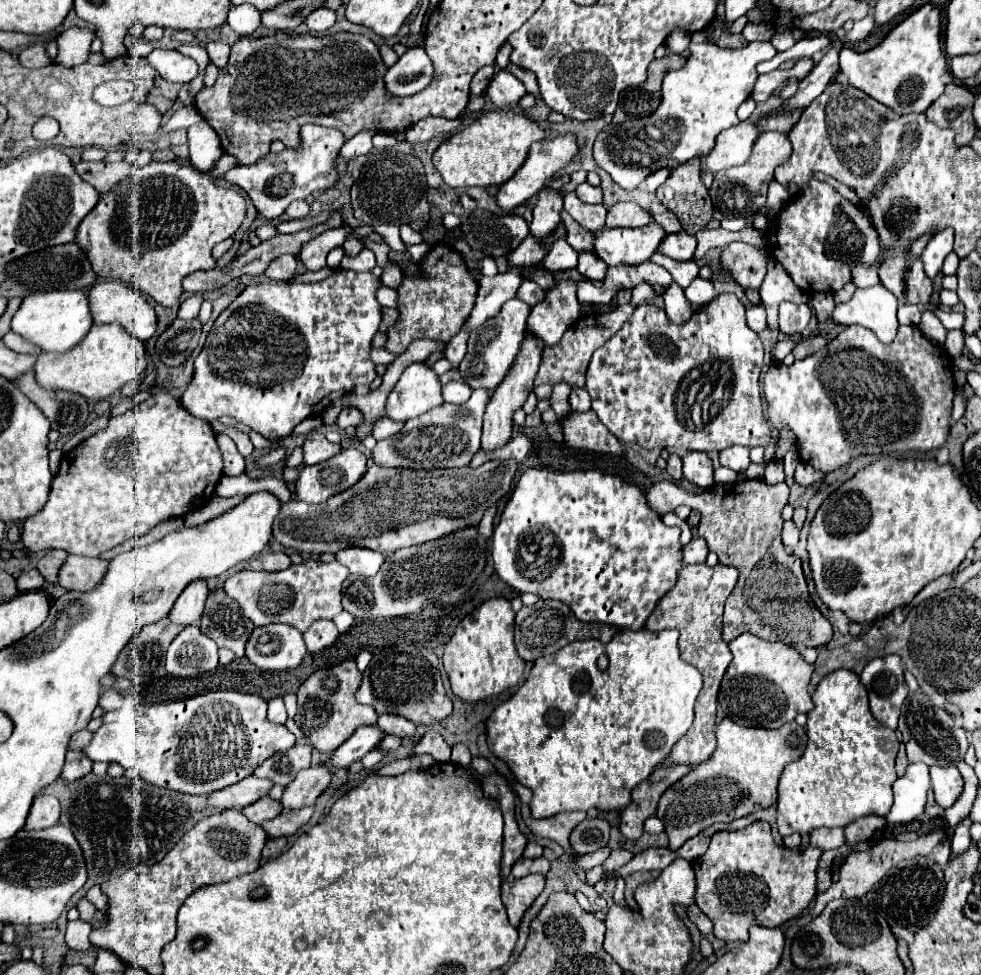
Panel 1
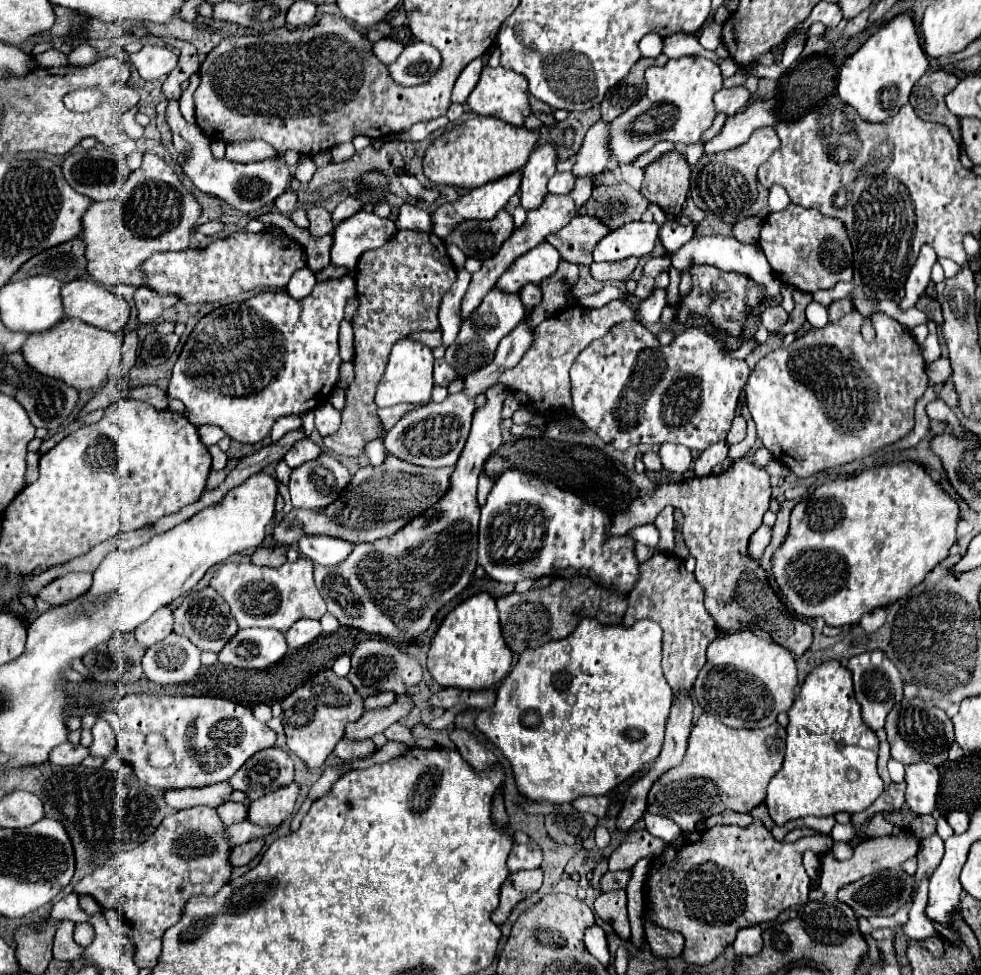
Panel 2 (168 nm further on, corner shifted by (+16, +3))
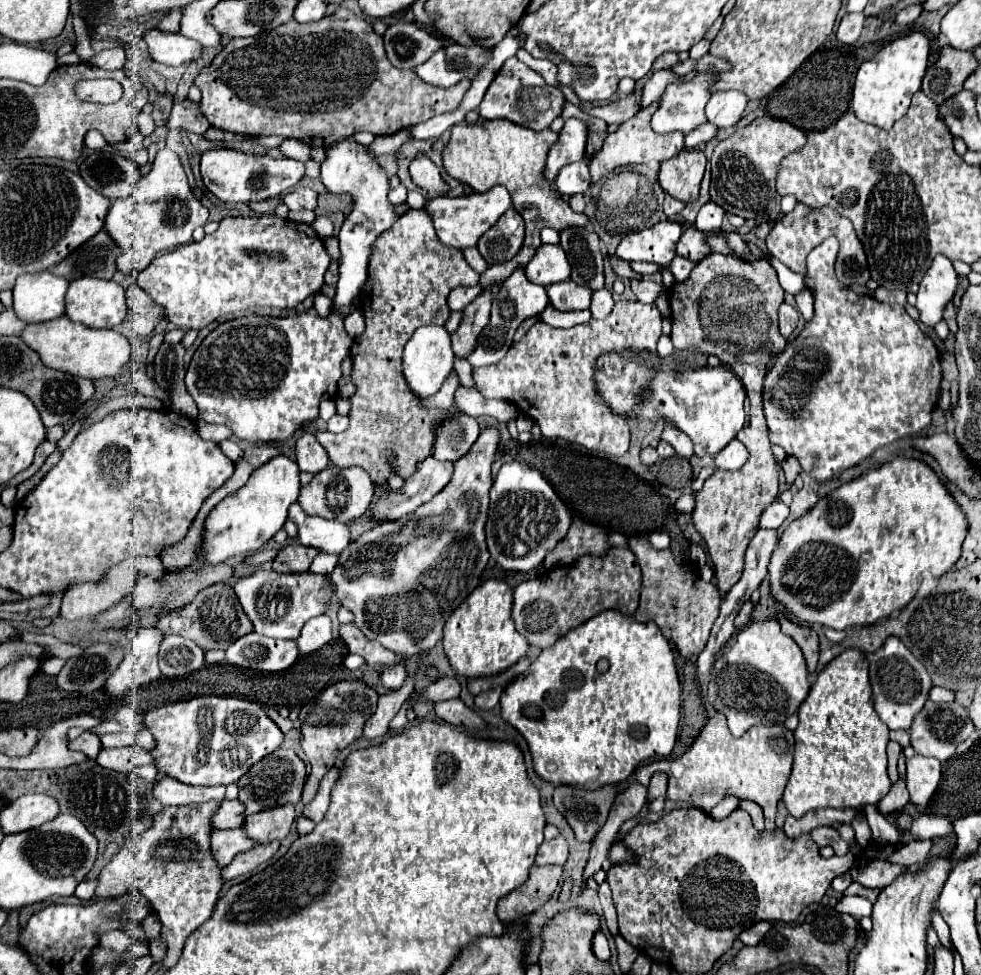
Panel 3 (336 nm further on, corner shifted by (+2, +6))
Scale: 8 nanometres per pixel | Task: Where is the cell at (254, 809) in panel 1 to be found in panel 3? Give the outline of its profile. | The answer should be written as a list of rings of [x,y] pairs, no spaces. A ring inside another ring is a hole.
[[[222,801],[218,813],[214,815],[212,823],[216,829],[238,829],[242,827],[242,823],[246,821],[246,813],[244,813],[246,807],[242,807],[242,803],[236,801]]]

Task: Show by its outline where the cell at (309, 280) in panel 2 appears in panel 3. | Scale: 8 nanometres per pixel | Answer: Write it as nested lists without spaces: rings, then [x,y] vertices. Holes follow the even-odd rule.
[[[316,291],[316,293],[314,293],[314,307],[316,307],[316,311],[318,311],[322,317],[326,317],[328,311],[330,311],[330,307],[332,307],[332,301],[330,301],[322,291]]]

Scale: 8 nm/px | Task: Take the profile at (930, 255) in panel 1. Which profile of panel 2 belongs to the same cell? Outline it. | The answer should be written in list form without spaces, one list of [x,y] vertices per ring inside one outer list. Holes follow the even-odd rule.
[[[922,246],[920,250],[920,256],[914,264],[914,268],[910,270],[908,274],[908,280],[906,280],[906,296],[902,298],[900,302],[900,308],[912,308],[926,292],[928,284],[930,284],[930,270],[936,262],[936,254],[930,246]]]

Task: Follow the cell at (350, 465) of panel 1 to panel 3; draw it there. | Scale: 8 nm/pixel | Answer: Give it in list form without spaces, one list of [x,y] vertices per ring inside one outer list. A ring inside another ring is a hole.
[[[330,463],[326,469],[316,473],[308,485],[300,489],[298,503],[308,515],[318,515],[324,519],[336,519],[342,523],[350,523],[352,519],[360,519],[366,515],[372,495],[374,495],[374,483],[364,469],[360,467],[340,469]]]

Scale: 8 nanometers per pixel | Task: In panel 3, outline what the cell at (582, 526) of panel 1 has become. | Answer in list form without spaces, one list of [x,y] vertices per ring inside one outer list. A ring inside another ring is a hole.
[[[506,463],[500,467],[490,489],[490,513],[486,523],[488,551],[496,563],[506,571],[530,571],[538,567],[544,557],[566,537],[572,525],[572,511],[554,493],[552,485],[540,471],[526,463]],[[534,523],[534,535],[530,525]]]

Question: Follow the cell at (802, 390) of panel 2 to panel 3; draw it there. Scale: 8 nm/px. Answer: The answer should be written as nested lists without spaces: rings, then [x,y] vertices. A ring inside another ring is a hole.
[[[834,237],[824,239],[810,251],[806,285],[816,291],[814,317],[776,357],[764,381],[764,413],[770,441],[794,455],[814,481],[828,481],[836,473],[858,465],[876,449],[928,427],[942,381],[940,357],[932,339],[908,317],[902,305],[860,297],[838,283],[834,275],[836,253],[838,241]]]

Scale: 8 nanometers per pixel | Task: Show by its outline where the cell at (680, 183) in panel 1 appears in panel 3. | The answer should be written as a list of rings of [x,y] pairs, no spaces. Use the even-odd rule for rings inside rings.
[[[684,149],[674,159],[660,165],[660,187],[684,203],[698,199],[700,181],[706,169],[706,157],[698,149]]]

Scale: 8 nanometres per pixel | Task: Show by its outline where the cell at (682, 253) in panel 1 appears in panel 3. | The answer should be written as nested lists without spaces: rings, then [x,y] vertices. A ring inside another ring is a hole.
[[[710,201],[700,209],[700,213],[694,221],[694,227],[702,233],[712,233],[712,231],[718,231],[722,227],[722,219],[724,219],[722,207],[718,207],[714,201]]]

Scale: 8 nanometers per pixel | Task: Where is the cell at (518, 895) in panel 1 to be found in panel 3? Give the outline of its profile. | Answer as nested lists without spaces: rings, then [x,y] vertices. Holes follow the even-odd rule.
[[[534,865],[530,869],[530,879],[522,887],[500,899],[498,903],[500,921],[512,923],[516,921],[516,917],[526,917],[536,909],[540,909],[552,897],[560,875],[562,875],[562,867]]]

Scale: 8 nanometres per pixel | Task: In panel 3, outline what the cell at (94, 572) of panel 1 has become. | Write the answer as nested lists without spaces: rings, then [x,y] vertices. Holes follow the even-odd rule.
[[[130,557],[126,561],[122,561],[120,565],[114,565],[110,571],[106,571],[102,575],[102,579],[98,579],[98,583],[76,583],[74,587],[70,587],[64,593],[62,599],[62,609],[60,615],[68,621],[82,621],[82,619],[90,619],[94,615],[98,615],[98,611],[104,611],[108,607],[112,607],[114,603],[118,603],[122,597],[132,593],[132,587],[139,577],[148,576],[152,579],[160,579],[166,570],[158,557]]]

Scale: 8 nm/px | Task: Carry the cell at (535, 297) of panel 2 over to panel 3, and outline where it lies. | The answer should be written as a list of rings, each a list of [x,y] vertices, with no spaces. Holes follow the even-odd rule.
[[[562,281],[546,287],[550,305],[558,311],[580,311],[590,307],[592,291],[588,287],[578,287],[574,281]]]

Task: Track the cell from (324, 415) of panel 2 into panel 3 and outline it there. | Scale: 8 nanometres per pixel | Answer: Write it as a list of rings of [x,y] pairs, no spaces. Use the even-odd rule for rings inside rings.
[[[336,413],[336,415],[328,421],[328,431],[330,431],[330,433],[342,433],[342,431],[346,431],[348,421],[350,421],[348,415],[338,415],[338,413]]]

